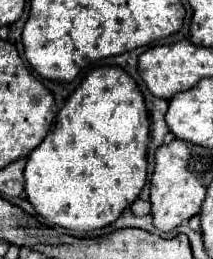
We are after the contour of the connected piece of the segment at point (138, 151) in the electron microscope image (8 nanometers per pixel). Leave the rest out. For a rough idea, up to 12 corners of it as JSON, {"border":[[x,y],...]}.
{"border":[[94,67],[28,155],[24,193],[72,231],[146,183],[148,111]]}

